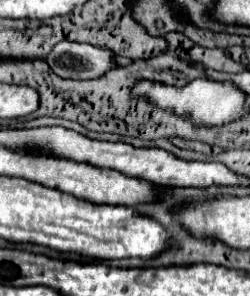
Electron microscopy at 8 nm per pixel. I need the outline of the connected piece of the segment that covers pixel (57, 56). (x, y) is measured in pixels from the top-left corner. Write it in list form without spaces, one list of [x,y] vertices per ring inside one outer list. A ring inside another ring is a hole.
[[[60,41],[46,63],[62,79],[96,79],[114,67],[112,51],[74,41]]]

